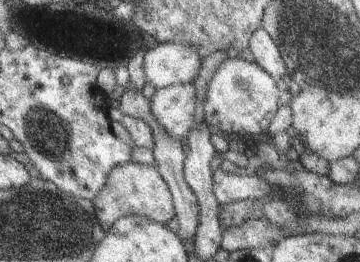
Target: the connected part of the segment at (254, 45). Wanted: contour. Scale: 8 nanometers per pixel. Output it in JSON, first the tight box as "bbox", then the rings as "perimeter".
{"bbox":[247,27,286,80],"perimeter":[[[259,27],[253,31],[248,39],[247,49],[253,55],[254,62],[274,80],[286,79],[286,67],[280,49],[265,29]]]}

